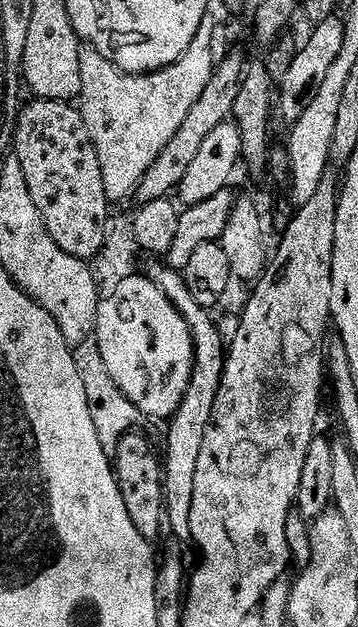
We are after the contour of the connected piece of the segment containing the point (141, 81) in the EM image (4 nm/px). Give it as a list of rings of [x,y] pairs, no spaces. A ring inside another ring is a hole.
[[[210,21],[203,22],[186,53],[173,65],[161,71],[153,71],[150,75],[130,75],[127,71],[117,69],[117,65],[105,61],[105,57],[101,57],[101,53],[91,47],[82,48],[81,90],[77,106],[83,114],[85,129],[89,129],[89,137],[101,161],[101,181],[105,181],[105,197],[108,204],[115,205],[122,199],[130,200],[134,196],[135,190],[139,188],[159,154],[173,141],[185,117],[189,117],[193,105],[197,105],[201,93],[205,93],[205,85],[209,85],[216,68],[212,56],[212,30],[213,24]]]

